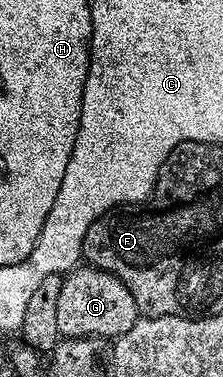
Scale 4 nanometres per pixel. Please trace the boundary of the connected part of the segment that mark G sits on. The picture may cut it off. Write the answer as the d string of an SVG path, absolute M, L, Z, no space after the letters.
M76 266L63 276L57 301L57 330L60 337L118 338L133 330L140 318L133 294L125 290L125 282L118 280L113 273L90 266Z

